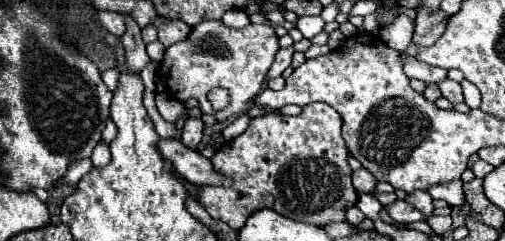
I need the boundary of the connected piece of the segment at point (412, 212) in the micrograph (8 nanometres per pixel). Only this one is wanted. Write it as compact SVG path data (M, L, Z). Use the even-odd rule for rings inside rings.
M401 199L387 205L387 213L399 225L409 225L409 223L415 223L415 221L427 221L427 217L419 209L411 207L407 201L401 201Z

